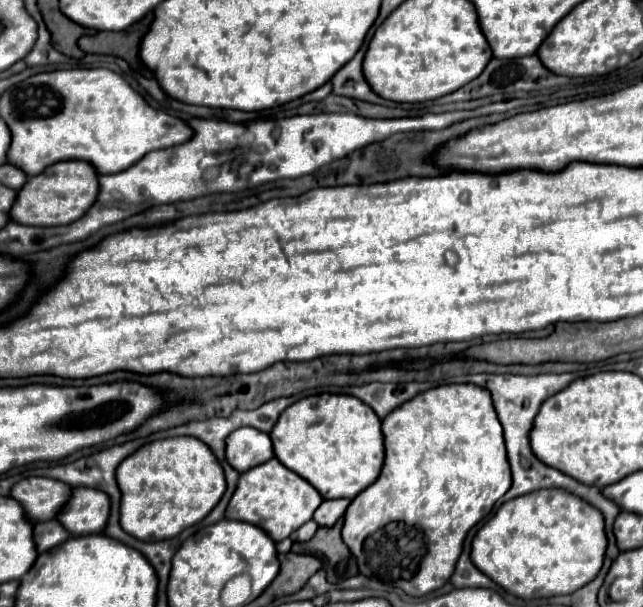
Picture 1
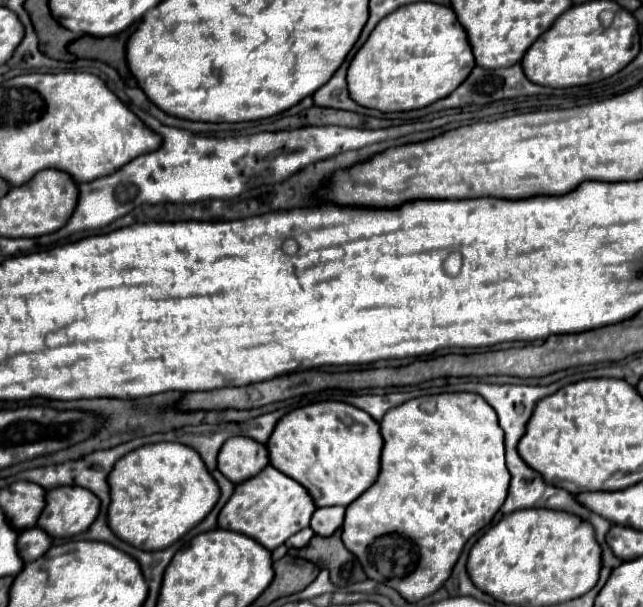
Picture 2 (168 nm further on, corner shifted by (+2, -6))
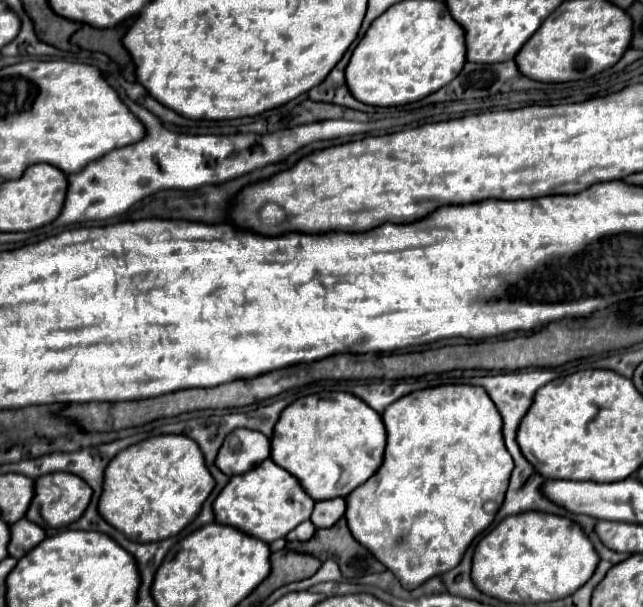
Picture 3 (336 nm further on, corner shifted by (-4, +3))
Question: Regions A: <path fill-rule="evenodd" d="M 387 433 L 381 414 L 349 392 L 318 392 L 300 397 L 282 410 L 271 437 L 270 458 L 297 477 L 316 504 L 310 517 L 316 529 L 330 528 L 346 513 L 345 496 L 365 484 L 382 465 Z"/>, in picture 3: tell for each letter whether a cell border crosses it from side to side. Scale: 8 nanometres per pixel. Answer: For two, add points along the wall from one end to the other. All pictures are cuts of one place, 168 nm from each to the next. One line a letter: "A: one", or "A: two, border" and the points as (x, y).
A: two, border (344, 498), (334, 497), (316, 502)

